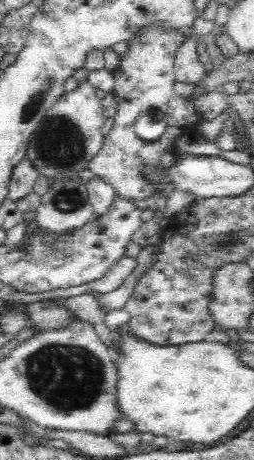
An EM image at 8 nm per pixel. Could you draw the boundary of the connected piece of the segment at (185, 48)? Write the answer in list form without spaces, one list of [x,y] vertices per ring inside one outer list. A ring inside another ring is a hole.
[[[189,38],[181,42],[173,56],[174,80],[182,83],[199,84],[204,76],[203,64],[197,55],[197,42],[195,38]]]

